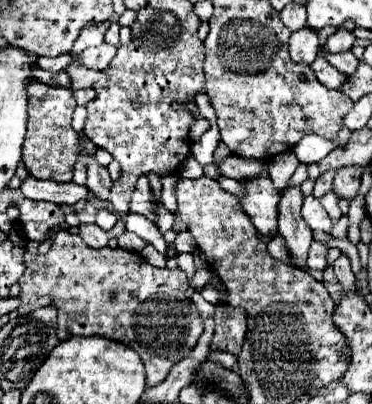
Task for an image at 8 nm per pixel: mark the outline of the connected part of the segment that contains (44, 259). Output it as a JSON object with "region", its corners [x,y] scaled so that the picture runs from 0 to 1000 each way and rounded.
{"region":[[[159,572],[142,582],[142,606],[121,631],[89,631],[67,621],[67,676],[51,691],[56,725],[51,725],[51,780],[83,775],[116,755],[148,755],[159,765],[153,780],[153,839],[180,844],[202,829],[277,829],[309,844],[325,844],[358,859],[384,903],[395,953],[427,953],[460,908],[503,884],[524,859],[535,829],[546,824],[546,785],[535,780],[519,745],[503,735],[503,681],[492,666],[427,666],[401,656],[374,626],[325,616],[325,611],[277,611],[250,616],[239,611],[212,582],[185,572]]]}

